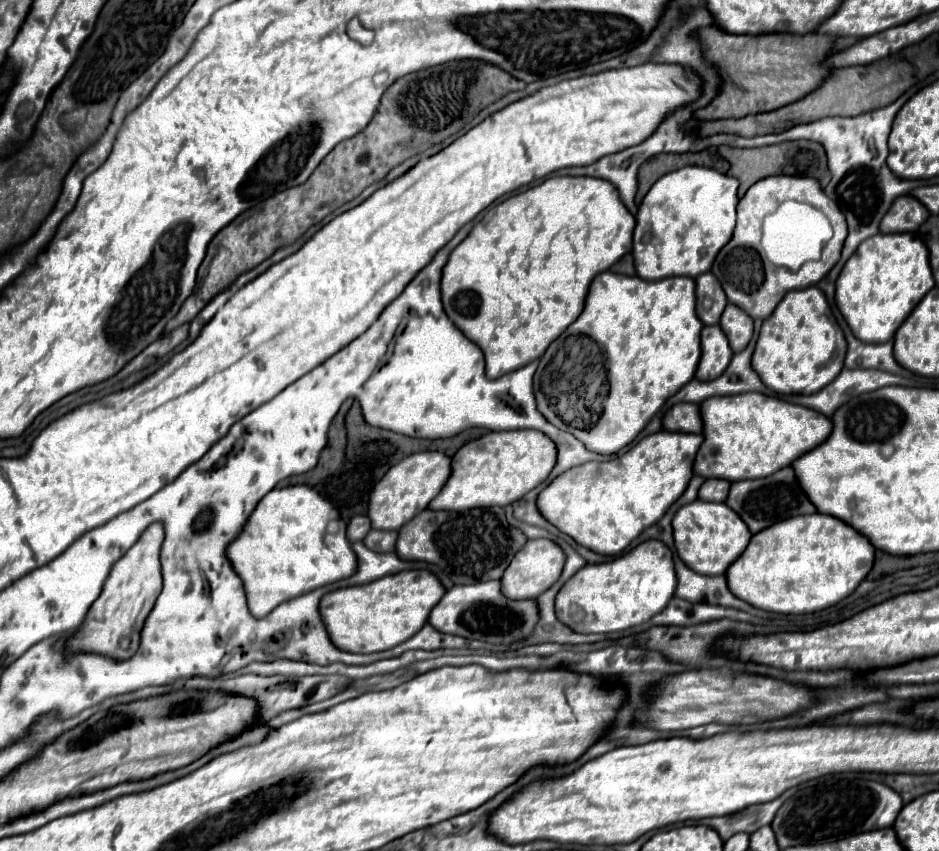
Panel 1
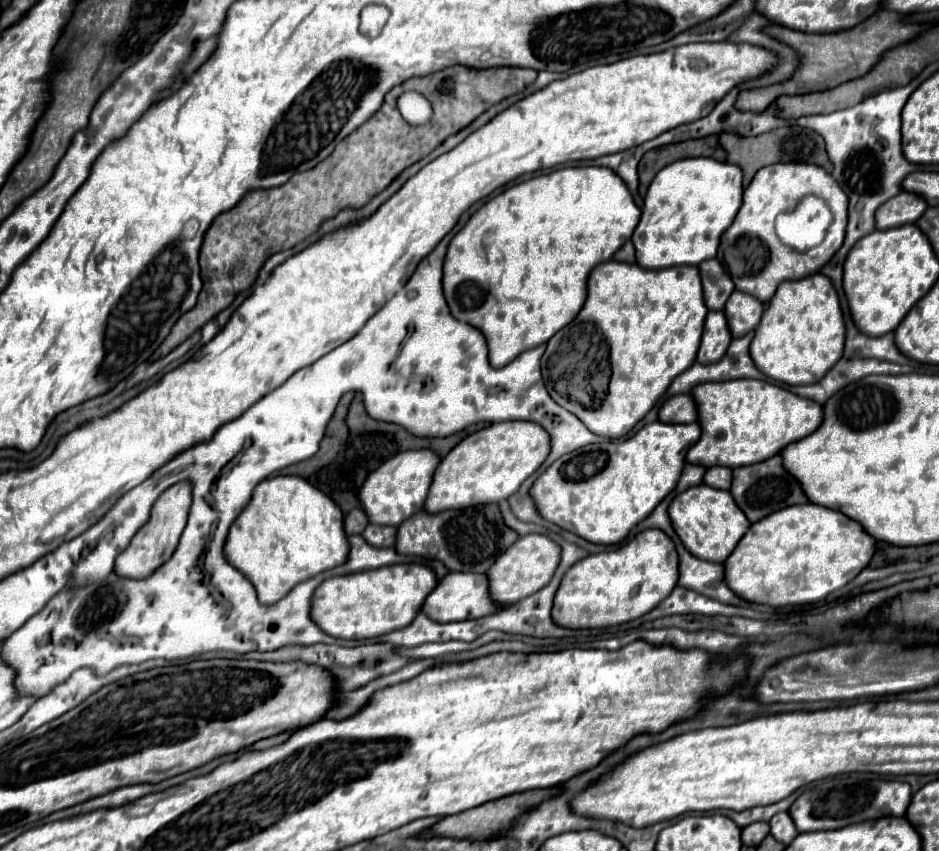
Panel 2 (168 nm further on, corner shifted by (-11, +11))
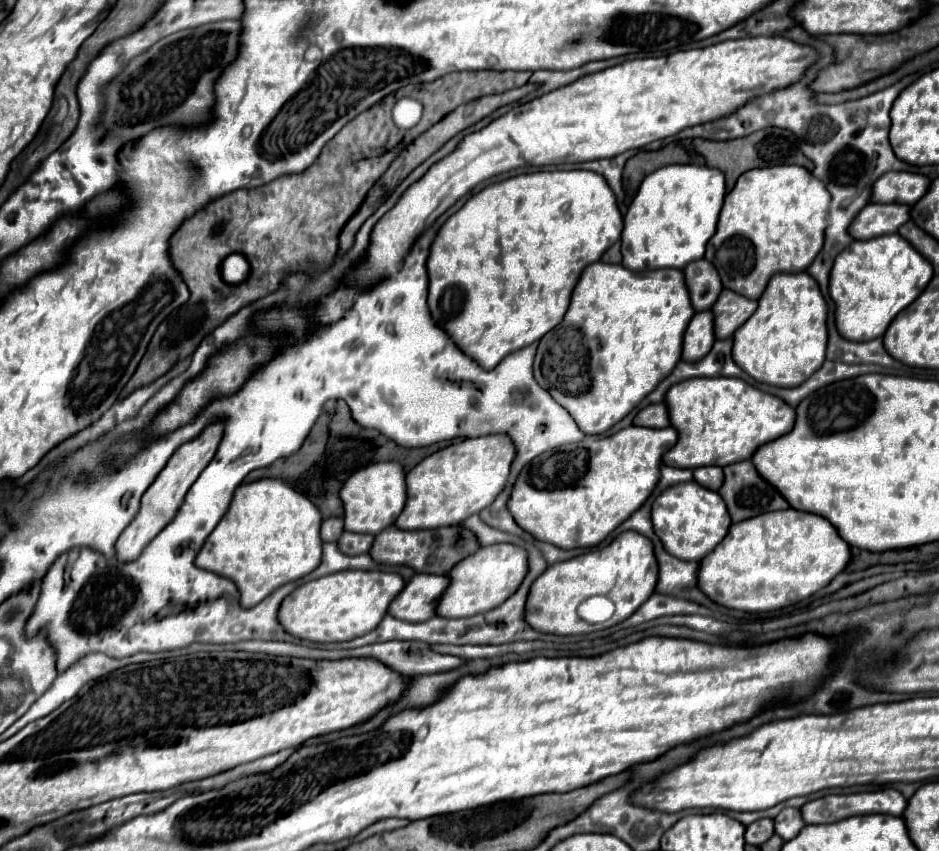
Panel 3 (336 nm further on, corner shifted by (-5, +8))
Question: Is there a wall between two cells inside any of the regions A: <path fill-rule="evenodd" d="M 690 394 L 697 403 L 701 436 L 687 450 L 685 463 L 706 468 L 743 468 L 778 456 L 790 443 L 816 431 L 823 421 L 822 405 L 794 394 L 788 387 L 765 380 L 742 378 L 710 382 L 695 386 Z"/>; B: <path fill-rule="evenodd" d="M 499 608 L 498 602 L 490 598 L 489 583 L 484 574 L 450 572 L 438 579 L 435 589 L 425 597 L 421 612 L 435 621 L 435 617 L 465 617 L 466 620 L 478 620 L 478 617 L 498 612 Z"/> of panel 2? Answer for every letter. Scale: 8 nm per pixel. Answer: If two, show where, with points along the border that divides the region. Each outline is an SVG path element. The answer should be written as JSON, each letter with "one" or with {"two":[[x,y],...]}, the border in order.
{"A":"one","B":"one"}

